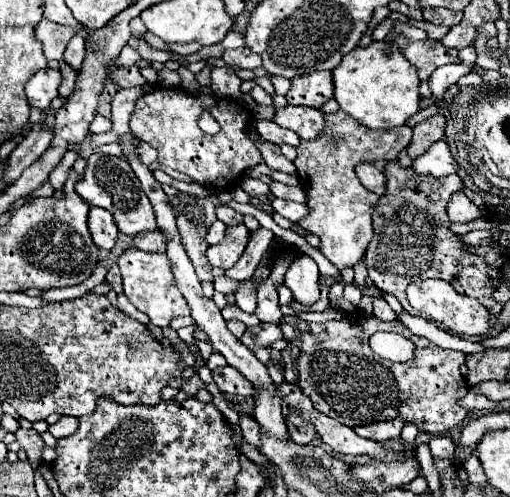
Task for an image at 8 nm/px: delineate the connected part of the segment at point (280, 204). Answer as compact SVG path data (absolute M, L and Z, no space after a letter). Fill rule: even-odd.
M273 199L271 207L273 207L275 213L291 219L293 223L299 223L299 219L303 219L303 215L307 215L307 205L295 203L295 201L287 201L287 199Z

